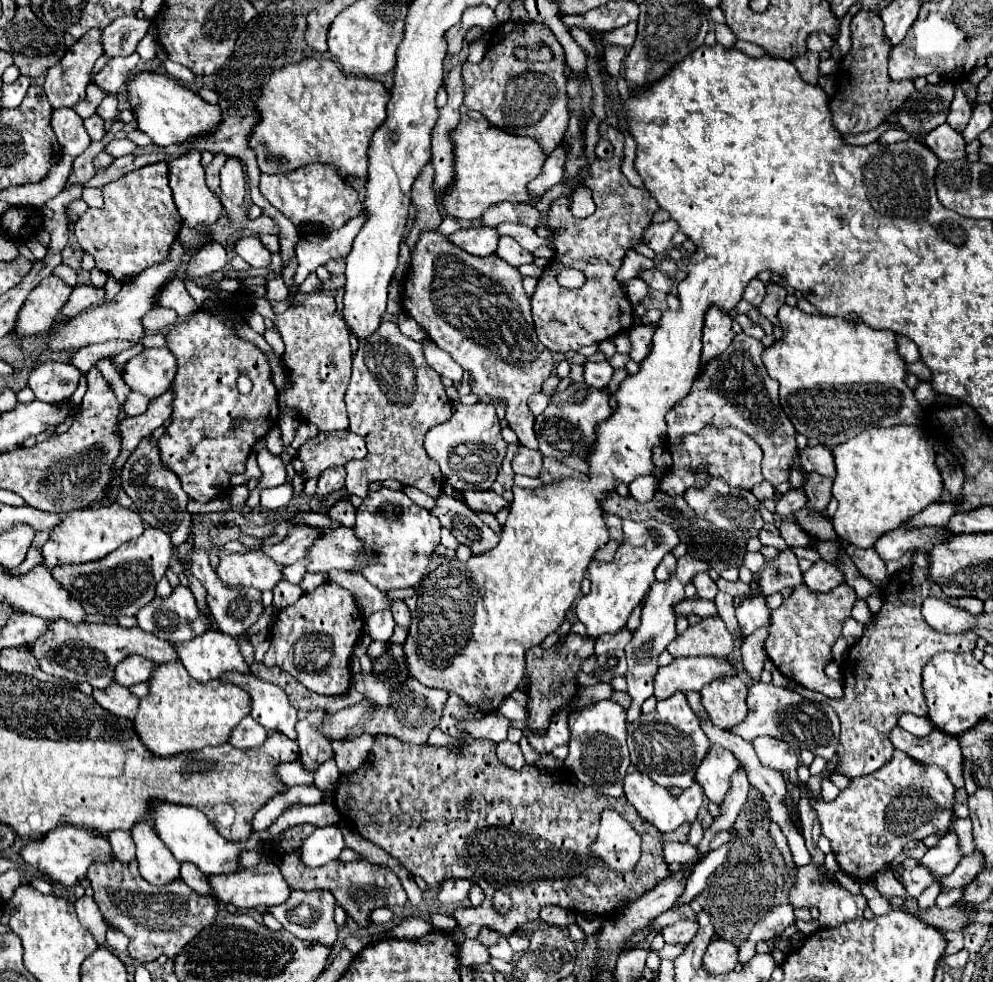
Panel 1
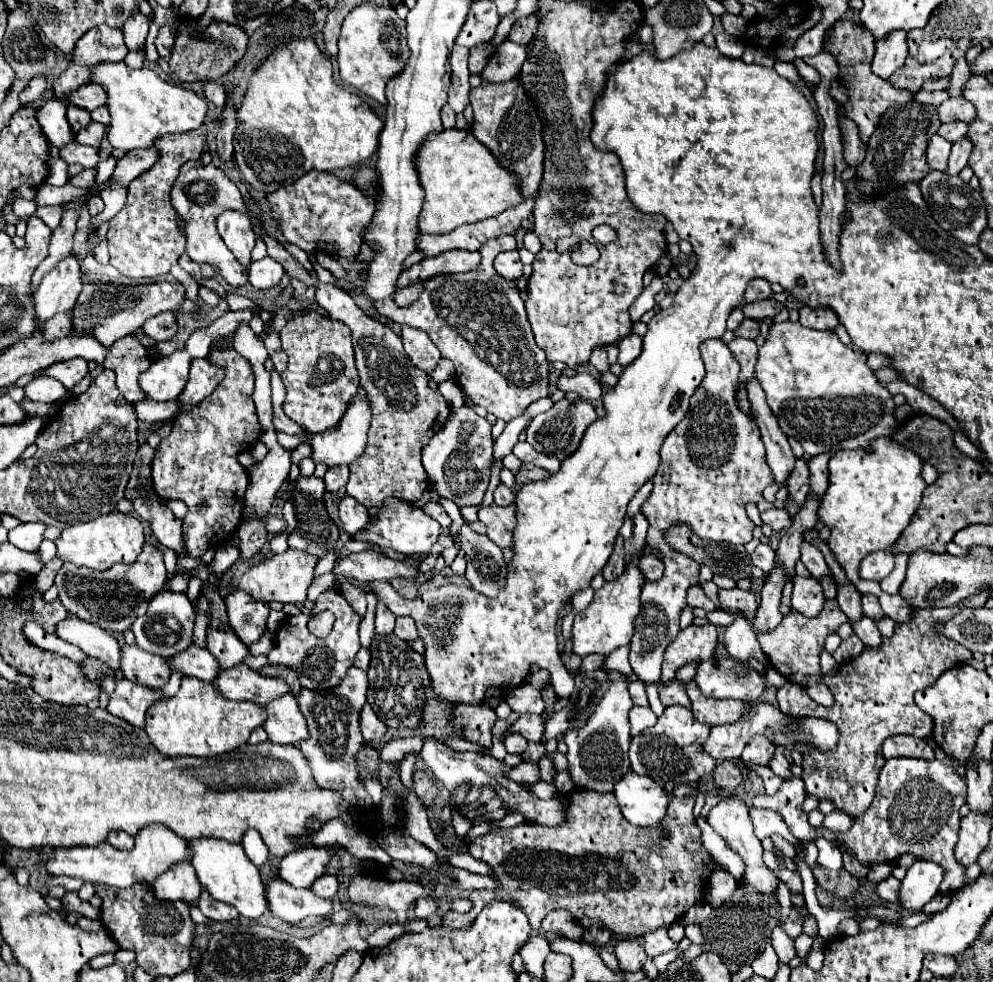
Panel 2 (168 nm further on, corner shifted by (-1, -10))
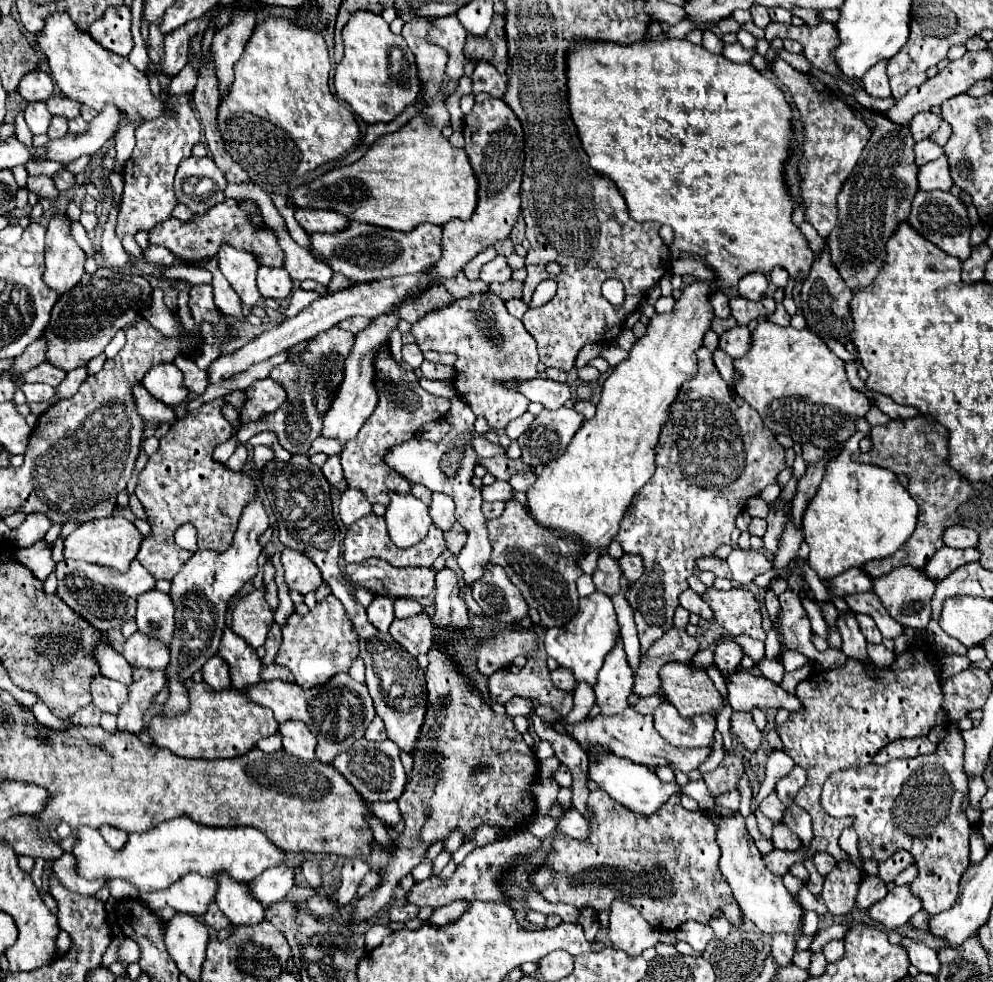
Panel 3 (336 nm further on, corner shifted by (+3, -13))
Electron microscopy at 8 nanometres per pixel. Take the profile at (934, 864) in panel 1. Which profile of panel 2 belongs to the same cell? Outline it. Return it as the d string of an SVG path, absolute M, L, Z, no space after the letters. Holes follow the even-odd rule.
M917 859L909 869L905 879L901 881L899 901L903 907L911 911L923 909L937 893L943 877L943 867L937 863L929 863L925 859Z

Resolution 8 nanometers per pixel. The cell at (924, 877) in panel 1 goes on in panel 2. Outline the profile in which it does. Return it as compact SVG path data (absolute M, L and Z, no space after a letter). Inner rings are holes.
M889 875L885 881L881 881L881 883L877 885L877 895L879 895L881 899L889 901L889 903L897 903L897 895L899 895L899 889L901 889L899 883L901 883L901 881L897 881L893 875Z

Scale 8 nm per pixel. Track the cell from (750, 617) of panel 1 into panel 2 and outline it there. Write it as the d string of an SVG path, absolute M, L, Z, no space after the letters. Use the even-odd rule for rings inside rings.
M737 619L727 627L725 633L725 645L731 657L739 661L747 659L759 659L765 661L765 653L761 651L761 645L757 643L757 637L753 635L751 623L747 619Z

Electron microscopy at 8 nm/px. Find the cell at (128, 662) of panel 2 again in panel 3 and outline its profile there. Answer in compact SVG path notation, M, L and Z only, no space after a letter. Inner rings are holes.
M135 632L125 642L125 660L129 660L131 666L143 666L143 668L157 668L165 670L169 662L169 648L161 646L161 642L153 638L145 638L145 634Z

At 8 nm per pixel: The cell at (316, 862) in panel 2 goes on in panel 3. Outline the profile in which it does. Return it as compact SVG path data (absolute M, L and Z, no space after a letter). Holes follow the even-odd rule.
M277 866L277 868L269 868L263 874L259 874L257 878L253 878L253 882L249 882L249 890L251 896L263 906L271 906L279 900L283 900L287 896L287 892L291 890L295 882L295 872L287 866Z

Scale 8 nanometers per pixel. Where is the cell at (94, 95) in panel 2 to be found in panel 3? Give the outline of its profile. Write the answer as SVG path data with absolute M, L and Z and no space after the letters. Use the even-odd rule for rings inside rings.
M51 96L47 102L47 110L53 114L53 116L63 116L67 120L79 116L79 102L77 100L71 100L67 96Z

